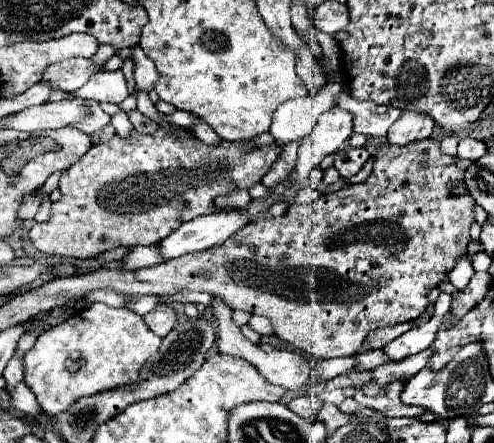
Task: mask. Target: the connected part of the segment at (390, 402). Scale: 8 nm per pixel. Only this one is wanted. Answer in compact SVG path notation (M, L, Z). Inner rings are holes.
M396 381L388 385L388 393L382 397L366 397L364 393L356 391L354 399L374 411L380 411L386 417L420 417L424 409L414 409L412 405L402 403L400 393L402 393L402 383Z

